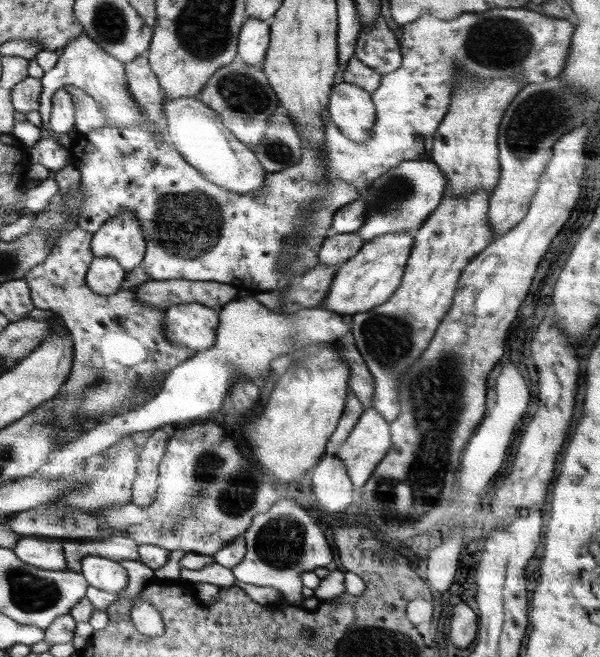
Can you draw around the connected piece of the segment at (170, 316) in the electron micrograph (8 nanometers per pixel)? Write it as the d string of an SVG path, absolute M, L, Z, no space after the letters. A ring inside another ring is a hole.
M197 302L175 304L165 310L163 331L171 343L207 351L216 340L219 313Z

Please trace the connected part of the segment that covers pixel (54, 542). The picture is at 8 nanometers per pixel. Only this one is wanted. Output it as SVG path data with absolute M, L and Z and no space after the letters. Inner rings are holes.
M22 537L16 544L15 547L12 548L12 550L16 553L16 556L23 560L24 562L27 562L28 564L37 566L41 569L46 570L65 570L70 568L66 568L67 564L65 562L65 554L63 551L63 538L54 538L54 537Z

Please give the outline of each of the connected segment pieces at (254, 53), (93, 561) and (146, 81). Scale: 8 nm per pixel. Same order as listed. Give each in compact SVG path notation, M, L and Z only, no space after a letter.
M247 17L239 32L237 56L246 64L261 68L270 37L269 21Z
M85 556L79 572L86 577L89 585L106 592L122 592L128 584L127 570L120 566L119 561L109 558Z
M138 55L133 61L125 63L124 70L127 89L133 101L139 104L139 110L148 121L160 120L163 115L164 94L148 58Z

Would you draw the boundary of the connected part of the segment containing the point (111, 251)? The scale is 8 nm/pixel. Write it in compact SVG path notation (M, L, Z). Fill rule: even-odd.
M130 212L107 220L90 241L93 258L114 258L126 272L141 266L147 240L140 221Z

